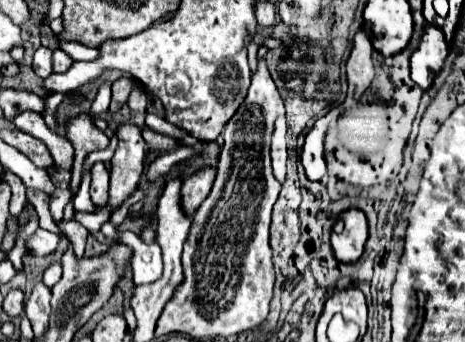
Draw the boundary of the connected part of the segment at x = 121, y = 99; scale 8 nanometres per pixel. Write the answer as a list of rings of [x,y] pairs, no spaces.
[[[119,78],[111,86],[113,96],[111,96],[111,112],[119,112],[121,106],[127,102],[129,92],[131,92],[131,80],[129,78]]]

